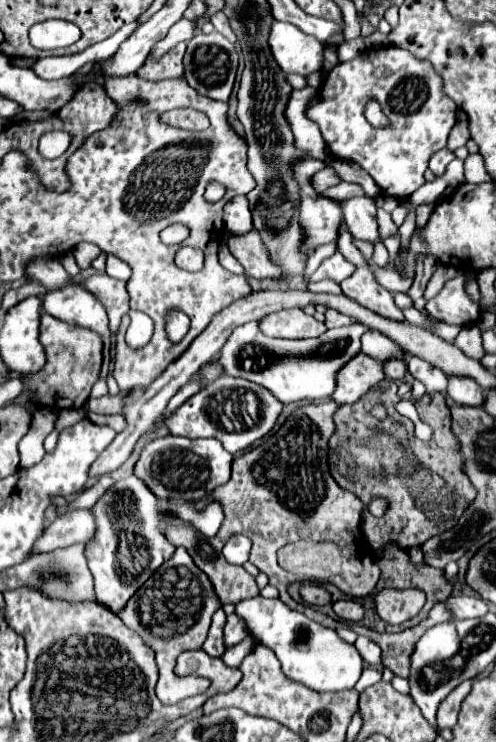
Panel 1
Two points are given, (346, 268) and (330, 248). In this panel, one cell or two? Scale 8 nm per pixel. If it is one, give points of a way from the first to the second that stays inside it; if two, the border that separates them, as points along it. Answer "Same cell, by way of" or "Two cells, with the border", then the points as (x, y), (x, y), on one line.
Two cells, with the border (310, 280), (314, 272), (320, 267), (320, 264), (326, 258), (330, 258), (330, 256), (337, 253)

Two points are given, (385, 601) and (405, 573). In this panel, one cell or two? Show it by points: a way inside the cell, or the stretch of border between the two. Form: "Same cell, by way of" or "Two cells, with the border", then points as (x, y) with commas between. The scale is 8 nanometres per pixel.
Two cells, with the border (386, 589), (394, 589)

